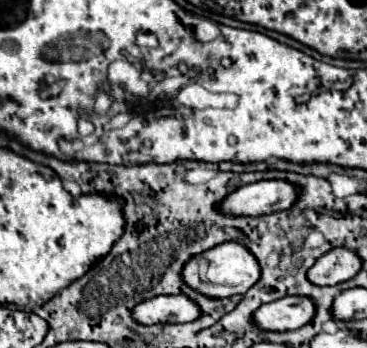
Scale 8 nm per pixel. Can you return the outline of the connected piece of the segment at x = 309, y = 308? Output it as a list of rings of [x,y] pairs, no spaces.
[[[284,297],[266,305],[260,305],[254,311],[254,325],[266,331],[292,331],[300,329],[314,317],[314,303],[308,297]]]

